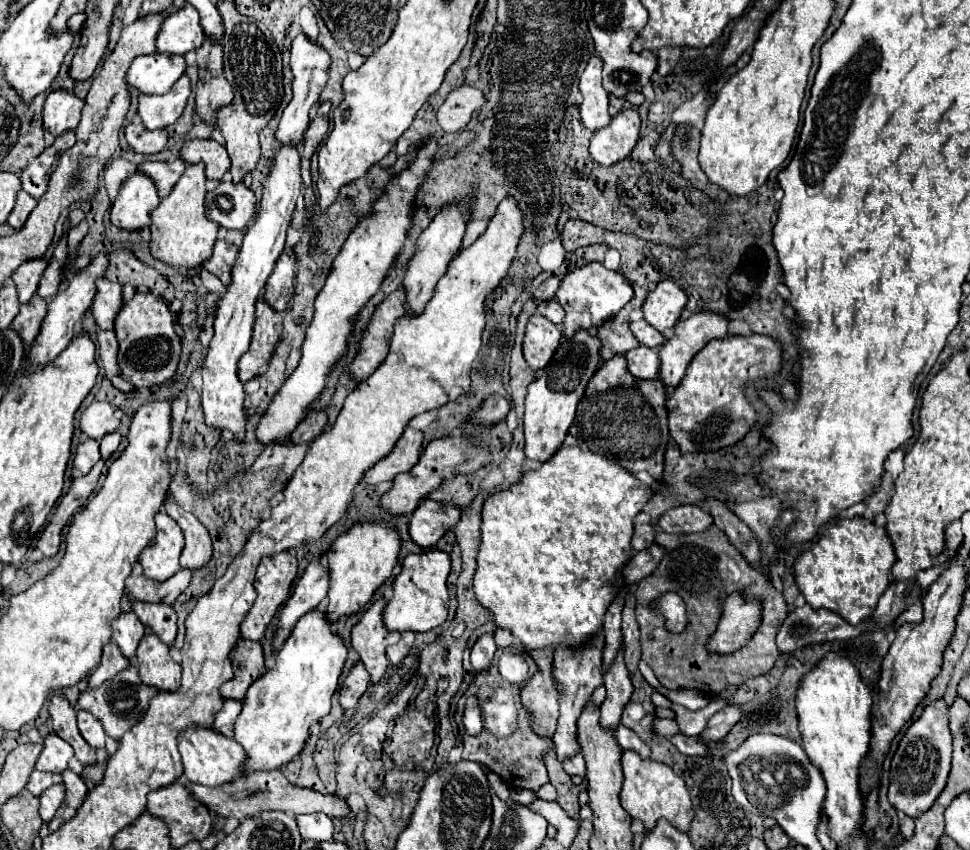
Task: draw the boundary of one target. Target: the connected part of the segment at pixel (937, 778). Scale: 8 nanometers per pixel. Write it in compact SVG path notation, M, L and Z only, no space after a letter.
M938 700L924 708L922 716L908 728L898 744L890 766L890 804L910 818L918 818L920 814L924 814L934 804L936 796L944 790L950 772L950 758L952 736L948 728L948 706L944 704L944 700Z

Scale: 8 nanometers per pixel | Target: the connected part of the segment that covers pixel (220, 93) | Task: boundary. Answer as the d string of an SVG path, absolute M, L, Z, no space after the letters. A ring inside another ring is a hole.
M204 38L204 44L196 48L198 62L198 88L196 88L196 112L208 124L216 124L216 108L230 104L234 92L222 72L222 46L220 40Z

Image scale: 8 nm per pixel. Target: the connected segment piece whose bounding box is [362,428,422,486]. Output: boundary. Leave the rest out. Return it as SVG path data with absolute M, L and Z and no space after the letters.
M406 428L398 438L398 442L394 444L392 452L366 470L362 484L378 486L382 482L392 482L400 472L408 472L414 468L416 460L420 458L420 450L422 450L422 432Z

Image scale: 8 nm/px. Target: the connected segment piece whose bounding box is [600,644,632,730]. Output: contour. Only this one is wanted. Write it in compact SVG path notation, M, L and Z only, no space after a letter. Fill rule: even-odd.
M620 644L620 650L604 674L604 686L606 686L606 700L600 706L600 724L608 730L616 730L620 724L620 716L624 706L628 704L632 696L632 682L624 664L624 644Z

